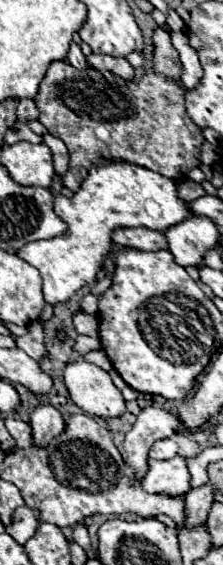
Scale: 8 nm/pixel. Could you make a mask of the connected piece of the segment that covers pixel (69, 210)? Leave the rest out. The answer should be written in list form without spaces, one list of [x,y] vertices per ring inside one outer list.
[[[128,163],[94,165],[72,199],[62,193],[54,197],[54,211],[58,211],[58,217],[68,229],[58,237],[34,241],[16,251],[20,259],[40,271],[48,305],[66,303],[84,285],[94,285],[96,273],[102,271],[104,257],[110,251],[112,229],[144,225],[148,229],[166,231],[170,225],[192,215],[186,203],[176,195],[176,181]]]

